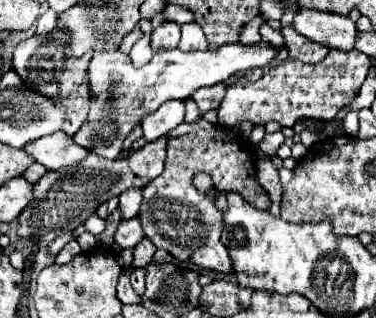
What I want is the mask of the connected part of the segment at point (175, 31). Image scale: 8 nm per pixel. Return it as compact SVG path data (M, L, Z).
M163 22L153 30L153 36L151 36L153 52L171 50L171 48L177 48L177 44L179 44L179 26L175 22Z

